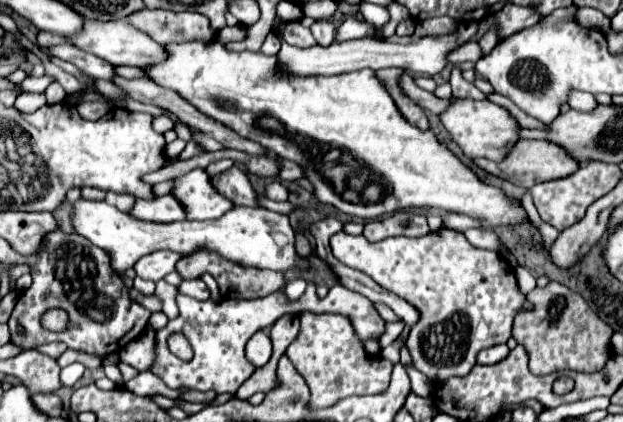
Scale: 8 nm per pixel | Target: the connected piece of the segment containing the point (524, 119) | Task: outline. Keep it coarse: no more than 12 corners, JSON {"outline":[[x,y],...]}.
{"outline":[[498,93],[487,99],[505,107],[522,127],[548,131],[548,125],[526,115],[510,99]]}

